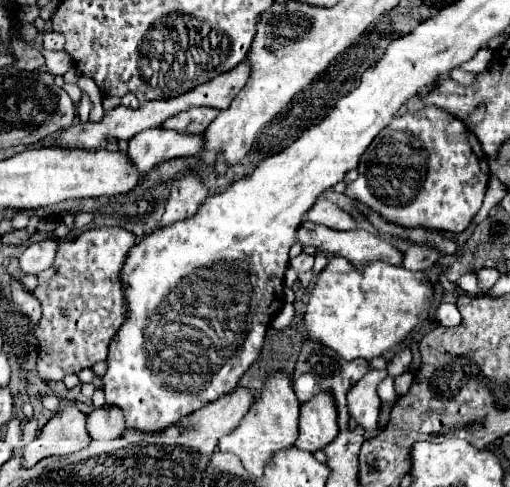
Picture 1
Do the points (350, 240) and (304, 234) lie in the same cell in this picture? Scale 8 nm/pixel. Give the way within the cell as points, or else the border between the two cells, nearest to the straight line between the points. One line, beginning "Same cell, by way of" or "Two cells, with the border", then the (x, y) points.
Same cell, by way of (319, 237)

